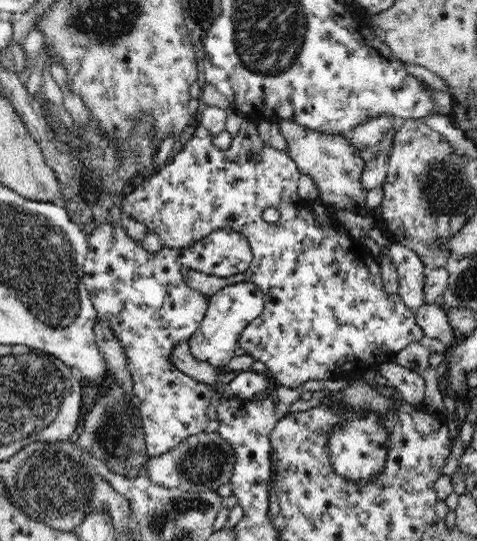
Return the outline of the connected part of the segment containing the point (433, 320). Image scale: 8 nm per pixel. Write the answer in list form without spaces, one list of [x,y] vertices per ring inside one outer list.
[[[421,304],[419,309],[414,311],[416,322],[423,328],[426,340],[441,340],[447,347],[455,339],[453,329],[443,306],[438,304]]]

